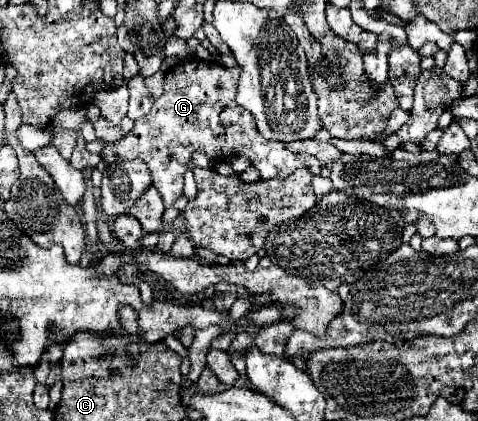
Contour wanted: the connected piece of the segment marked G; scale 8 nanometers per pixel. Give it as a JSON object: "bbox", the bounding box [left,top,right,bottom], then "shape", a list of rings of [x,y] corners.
{"bbox":[103,59,321,207],"shape":[[[185,59],[171,67],[165,75],[165,91],[149,115],[135,121],[135,129],[117,143],[107,143],[103,159],[107,163],[141,159],[151,171],[152,185],[163,197],[165,207],[171,207],[175,199],[183,195],[183,177],[187,163],[195,151],[203,151],[213,161],[231,161],[237,155],[245,155],[261,173],[261,179],[287,179],[295,169],[311,169],[313,175],[321,173],[319,159],[307,153],[291,153],[285,143],[267,141],[255,129],[251,113],[237,105],[237,81],[239,67],[225,69],[215,61]]]}

